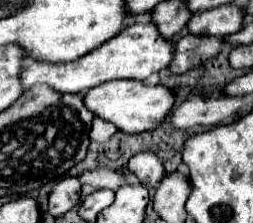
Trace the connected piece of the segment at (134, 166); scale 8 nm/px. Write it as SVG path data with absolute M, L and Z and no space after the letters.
M152 152L132 156L132 160L128 162L128 170L134 172L144 186L156 186L164 178L164 166L160 158Z

